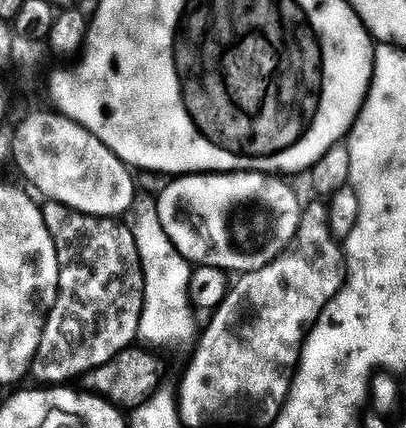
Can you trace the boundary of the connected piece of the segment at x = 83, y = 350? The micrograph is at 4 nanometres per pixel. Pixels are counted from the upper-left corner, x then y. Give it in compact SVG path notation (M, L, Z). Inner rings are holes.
M46 202L44 204L43 216L45 218L45 225L49 230L51 241L57 250L61 276L58 277L55 288L57 300L54 301L53 307L51 303L45 316L45 328L41 331L39 347L31 364L31 375L32 378L37 378L38 381L41 382L38 384L41 385L65 385L61 383L67 382L68 379L73 379L73 381L80 380L82 375L85 375L89 371L94 371L99 365L107 365L107 361L111 361L111 357L115 357L120 351L125 351L128 347L134 346L138 323L141 320L142 294L138 291L136 286L133 288L132 285L129 284L129 267L125 264L125 251L121 248L121 231L116 227L116 222L114 222L112 218L97 218L95 216L80 215L77 211L72 211L61 204L52 202Z

